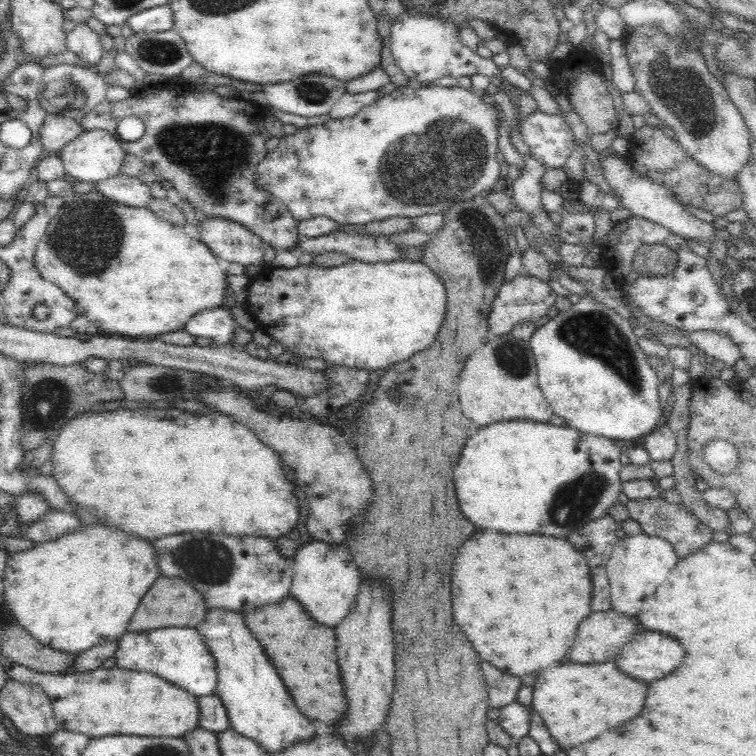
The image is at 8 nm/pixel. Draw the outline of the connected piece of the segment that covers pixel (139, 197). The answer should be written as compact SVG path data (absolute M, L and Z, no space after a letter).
M121 173L114 178L93 185L95 191L102 193L114 203L132 208L148 208L153 197L148 185Z

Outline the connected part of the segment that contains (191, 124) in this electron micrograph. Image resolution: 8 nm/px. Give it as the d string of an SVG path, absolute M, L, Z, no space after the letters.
M172 80L165 85L144 86L137 94L132 94L118 102L101 102L92 112L79 120L84 131L102 129L119 140L116 125L127 116L136 116L144 123L144 134L137 142L119 142L127 154L138 156L147 168L154 172L156 182L166 181L178 191L180 198L190 203L199 216L203 218L220 218L230 220L260 237L275 250L288 250L298 244L300 236L296 230L299 224L290 212L283 211L283 205L256 184L256 172L266 158L266 143L271 134L265 125L267 108L260 107L252 100L245 101L224 98L211 89L195 90L187 82Z

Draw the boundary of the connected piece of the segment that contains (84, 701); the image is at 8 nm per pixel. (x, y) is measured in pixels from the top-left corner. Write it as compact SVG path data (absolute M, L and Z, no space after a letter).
M2 657L5 674L10 679L21 684L36 684L52 703L52 715L56 726L60 730L69 730L91 738L102 738L110 735L157 736L162 738L180 738L188 730L198 728L198 701L190 692L184 691L161 680L160 677L149 672L138 672L118 668L98 667L96 670L83 673L41 673L22 664L17 664Z

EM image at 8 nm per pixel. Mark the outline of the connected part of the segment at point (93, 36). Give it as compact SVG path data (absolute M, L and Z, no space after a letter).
M85 22L77 26L66 35L67 55L82 66L98 66L104 51L98 33L94 32Z

